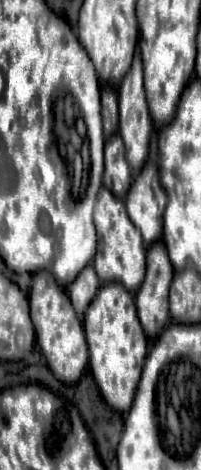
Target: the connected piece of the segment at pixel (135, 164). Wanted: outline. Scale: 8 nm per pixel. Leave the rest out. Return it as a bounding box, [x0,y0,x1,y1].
[118,47,152,173]

